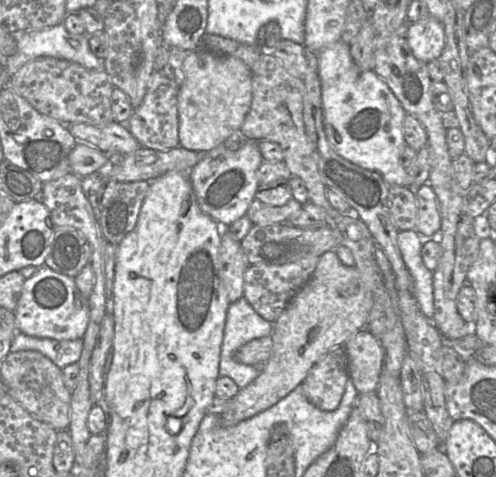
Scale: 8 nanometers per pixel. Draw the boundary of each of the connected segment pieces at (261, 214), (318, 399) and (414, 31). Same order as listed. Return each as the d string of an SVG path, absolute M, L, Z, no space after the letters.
M254 198L247 209L246 216L254 225L267 226L297 217L301 209L302 204L294 198L282 206L268 205Z
M343 346L325 354L301 383L307 400L322 411L336 410L349 380L348 359Z
M430 15L419 22L407 23L406 40L417 60L428 64L439 59L445 45L443 23Z

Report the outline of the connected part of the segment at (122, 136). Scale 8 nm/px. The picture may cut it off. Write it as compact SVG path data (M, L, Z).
M112 121L106 125L86 123L64 124L75 137L77 143L93 146L102 152L118 151L130 154L141 147L130 133L127 124Z

